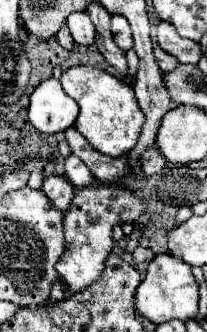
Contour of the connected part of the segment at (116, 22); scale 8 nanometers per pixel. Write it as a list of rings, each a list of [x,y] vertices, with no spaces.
[[[113,16],[111,18],[111,30],[113,30],[113,38],[115,38],[117,46],[127,52],[133,46],[133,32],[131,32],[129,22],[123,16]]]

